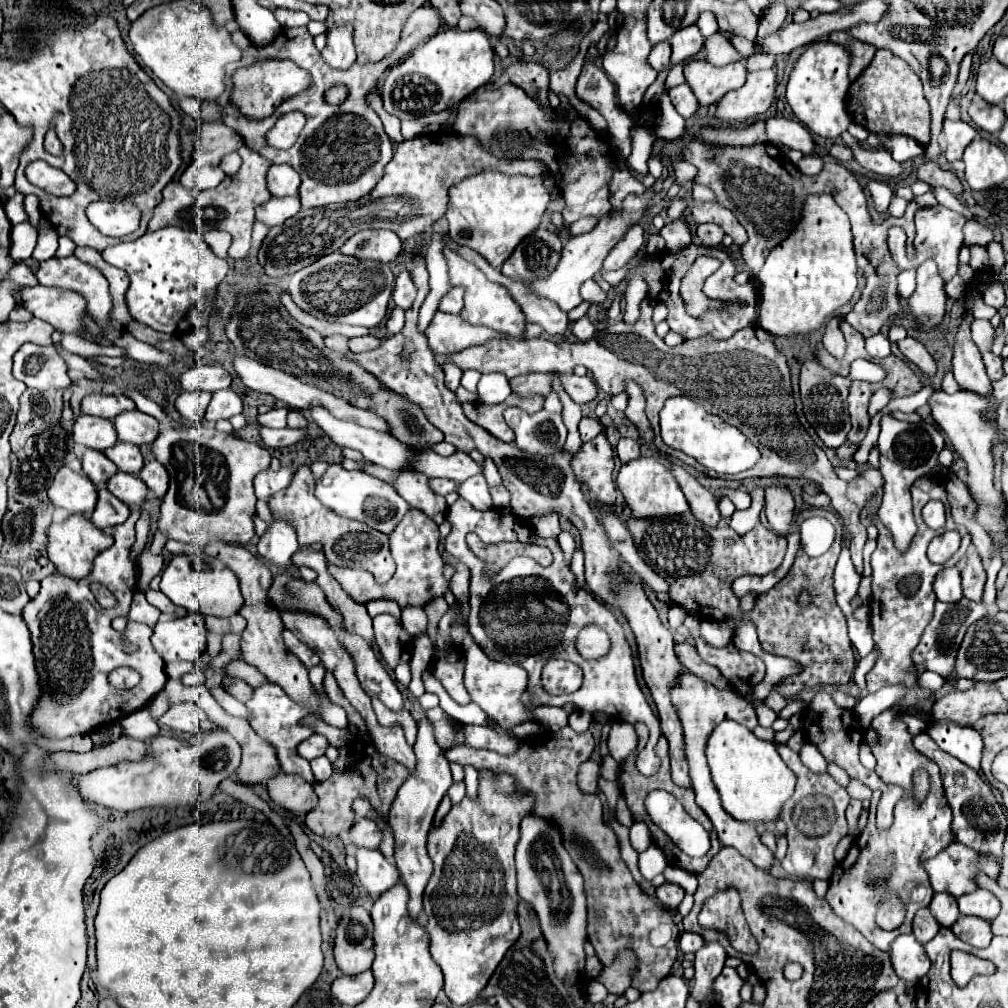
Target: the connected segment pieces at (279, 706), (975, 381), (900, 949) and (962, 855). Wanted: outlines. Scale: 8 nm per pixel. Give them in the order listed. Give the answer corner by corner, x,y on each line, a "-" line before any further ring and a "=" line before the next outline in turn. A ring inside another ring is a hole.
265,683
265,685
261,685
259,689
255,689
255,695
253,695
253,699
247,703
247,707
249,707
249,711
253,713
253,719
251,719
249,723
251,723
251,727
255,729
255,733
257,733
263,741
267,741
271,747
275,747
277,759
279,759
279,765
281,765
281,771
283,771
283,773
301,775
301,777
305,777
311,785
315,785
317,779
313,779
309,761
305,761
305,759
299,757
299,753
297,753
297,745
299,745
303,739
307,739
307,737
313,735
311,727
307,727
307,725
301,723
301,719
307,717
309,711
303,709
301,705
297,705
295,701
291,701
289,695
287,695
279,685
275,685
275,683
=
967,311
967,315
963,317
963,321
959,325
959,333
955,337
953,375
955,375
955,381
959,383
959,387
981,393
981,395
989,395
991,381
985,373
981,353
979,353
977,345
971,341
971,333
969,333
971,321
973,321
973,315
971,315
971,311
=
899,935
891,943
889,955
897,977
907,983
917,983
931,967
923,945
913,935
=
953,843
937,857
925,863
933,891
945,891
953,897
961,897
977,889
977,875
989,875
997,879
1001,865
995,855
977,855
973,849

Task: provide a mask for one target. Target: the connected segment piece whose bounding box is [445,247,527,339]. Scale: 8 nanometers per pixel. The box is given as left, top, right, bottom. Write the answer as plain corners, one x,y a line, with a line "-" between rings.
445,247
445,261
447,261
447,267
449,267
449,281
453,287
461,285
465,287
465,295
463,295
463,309
461,309
461,319
465,319
467,323
471,325
483,325
483,327
489,327
489,329
497,329
499,333
503,335
509,335
509,337
515,337
515,339
521,339
521,331
525,331
525,315
521,311
521,307
513,301
513,297
507,293
505,287
497,285
497,283
491,283
489,279
485,279
483,271
477,269
473,263
465,261
463,257
459,257
455,251
447,249

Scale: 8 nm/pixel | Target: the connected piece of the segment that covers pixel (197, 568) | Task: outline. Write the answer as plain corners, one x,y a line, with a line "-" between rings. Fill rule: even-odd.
205,553
173,557
161,575
161,591
175,605
187,611
215,615
215,617
231,617
239,613
241,603
243,603
243,597
239,591
239,579
235,577
235,573
219,559
213,559

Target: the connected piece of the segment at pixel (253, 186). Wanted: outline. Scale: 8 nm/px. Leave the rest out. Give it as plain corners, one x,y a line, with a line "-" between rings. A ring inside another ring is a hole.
241,147
237,153
243,159
239,173
233,177
225,177
217,185
217,189
191,191
191,189
185,189
179,181
171,181
163,189
163,201
153,211
153,217
149,221
147,231
151,233
151,231
157,231
161,227
175,225
175,227
195,229
203,235
209,229
223,229
223,231
231,233
231,237
233,237
229,257
233,257
233,259
247,257
247,251
251,245
251,231
253,231
253,223
255,223
255,207
271,199
271,193
267,191
267,183
265,183
265,177
267,177
271,163
263,155
259,155
257,151
253,151
249,147
-
161,209
167,209
167,213
163,213

